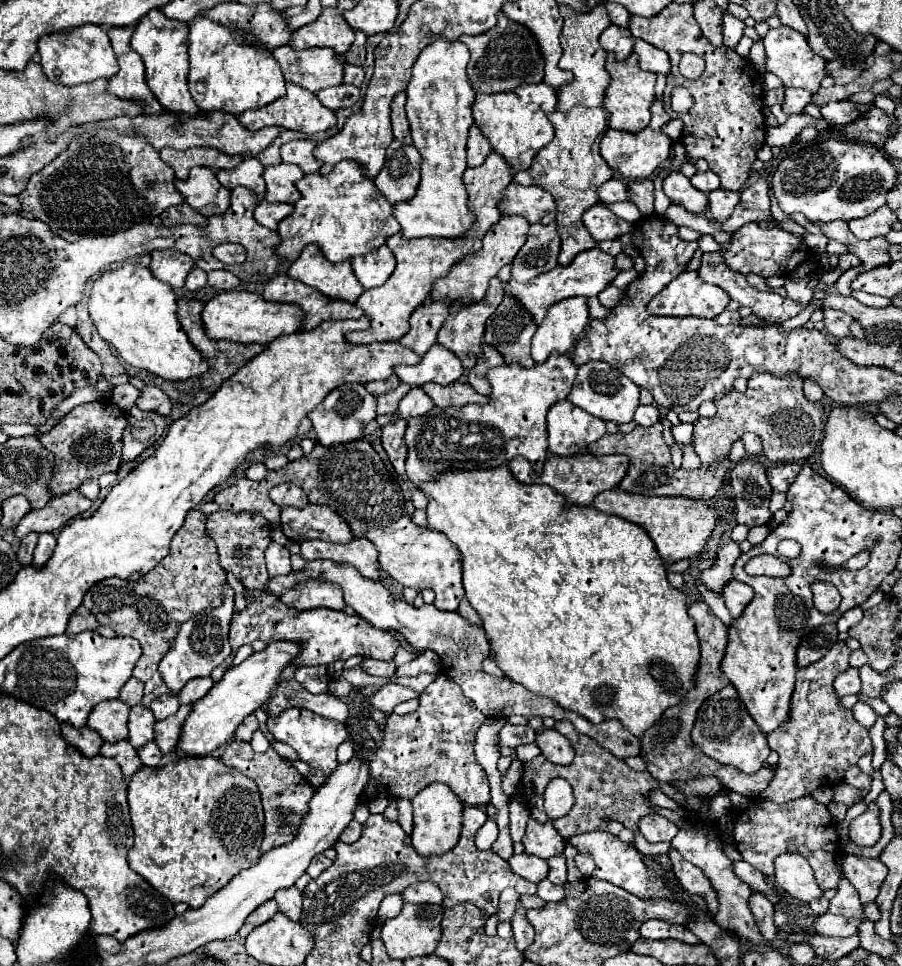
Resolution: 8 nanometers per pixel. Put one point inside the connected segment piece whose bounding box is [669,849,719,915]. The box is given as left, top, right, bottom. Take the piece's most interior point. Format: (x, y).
(695, 881)

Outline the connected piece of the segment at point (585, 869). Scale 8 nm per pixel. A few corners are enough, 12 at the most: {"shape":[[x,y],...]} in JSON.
{"shape":[[585,855],[575,857],[575,865],[583,877],[591,877],[595,863]]}

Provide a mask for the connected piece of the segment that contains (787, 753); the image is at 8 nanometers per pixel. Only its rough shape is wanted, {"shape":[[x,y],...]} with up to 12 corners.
{"shape":[[837,641],[797,671],[789,721],[761,797],[785,803],[845,781],[873,753],[869,727],[839,707]]}

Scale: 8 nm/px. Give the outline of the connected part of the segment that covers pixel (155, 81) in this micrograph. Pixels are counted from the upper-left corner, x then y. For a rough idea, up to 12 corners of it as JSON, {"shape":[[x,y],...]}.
{"shape":[[159,9],[131,37],[165,111],[197,115],[187,87],[189,25]]}

